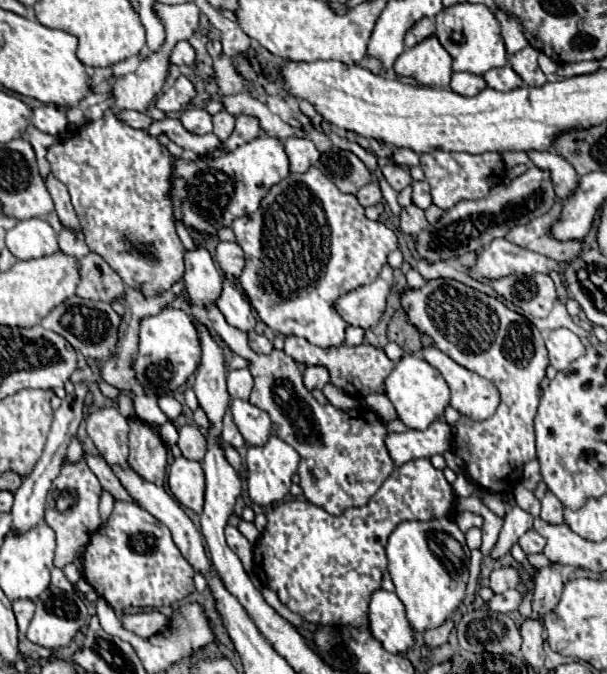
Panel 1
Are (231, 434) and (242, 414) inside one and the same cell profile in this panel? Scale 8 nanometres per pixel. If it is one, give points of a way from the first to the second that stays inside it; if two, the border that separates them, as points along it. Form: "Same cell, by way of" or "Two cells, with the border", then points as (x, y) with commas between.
Two cells, with the border (229, 411), (232, 413), (233, 421), (235, 422), (235, 425), (239, 428), (239, 431), (241, 432), (243, 439), (245, 439), (247, 447)

